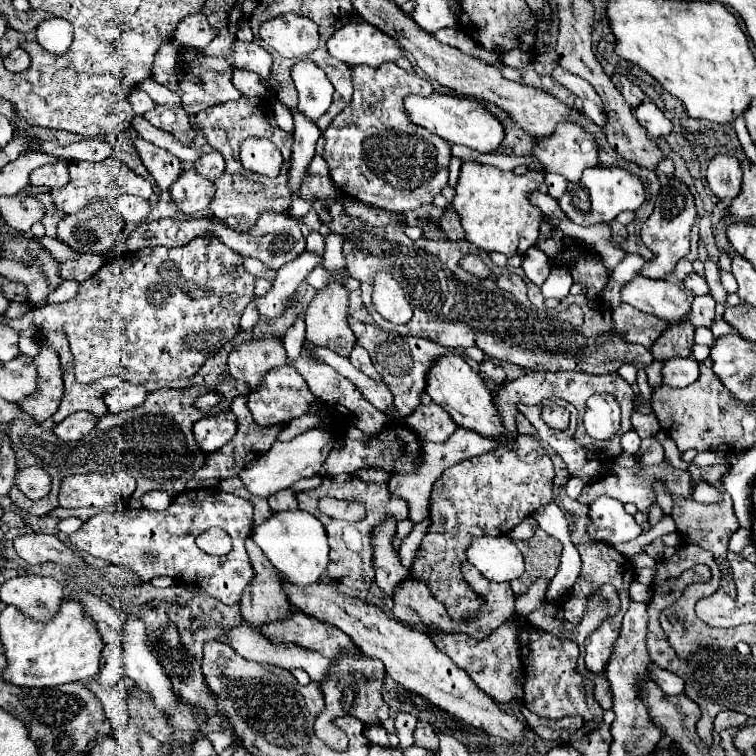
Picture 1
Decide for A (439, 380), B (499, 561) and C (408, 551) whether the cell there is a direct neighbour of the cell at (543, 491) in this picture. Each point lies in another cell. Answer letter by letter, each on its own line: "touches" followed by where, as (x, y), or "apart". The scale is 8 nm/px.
A: touches (510, 448)
B: touches (481, 536)
C: touches (421, 543)

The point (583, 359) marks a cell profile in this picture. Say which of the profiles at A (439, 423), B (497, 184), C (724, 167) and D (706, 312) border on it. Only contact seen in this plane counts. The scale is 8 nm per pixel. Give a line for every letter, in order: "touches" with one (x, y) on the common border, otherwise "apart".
A: apart
B: touches (471, 242)
C: apart
D: apart

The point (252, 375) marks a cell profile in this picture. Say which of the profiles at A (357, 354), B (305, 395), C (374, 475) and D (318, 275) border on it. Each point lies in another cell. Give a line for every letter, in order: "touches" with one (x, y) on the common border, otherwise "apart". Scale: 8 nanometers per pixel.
A: apart
B: touches (265, 375)
C: apart
D: apart

